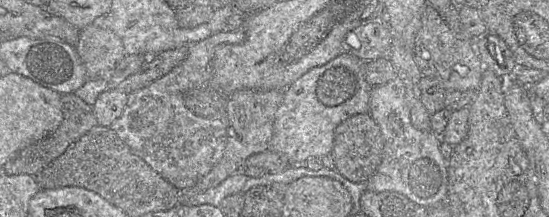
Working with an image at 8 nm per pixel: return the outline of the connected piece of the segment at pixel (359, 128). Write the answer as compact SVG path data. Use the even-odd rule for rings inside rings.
M369 113L353 115L334 130L331 156L335 169L351 182L367 182L376 172L382 160L384 139L380 127Z

